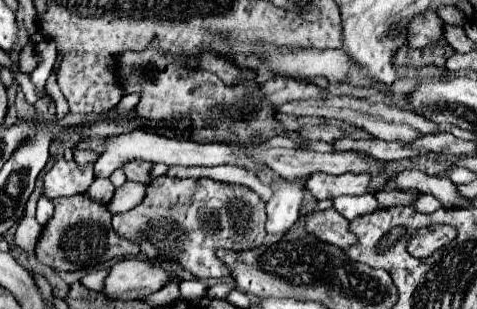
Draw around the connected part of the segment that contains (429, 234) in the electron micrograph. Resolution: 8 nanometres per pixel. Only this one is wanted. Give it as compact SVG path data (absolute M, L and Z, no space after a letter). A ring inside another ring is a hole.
M431 225L425 227L421 231L417 231L409 243L407 243L407 251L417 257L417 259L425 259L431 253L435 253L437 249L441 249L443 245L447 245L449 241L453 241L457 235L455 227L451 225Z

